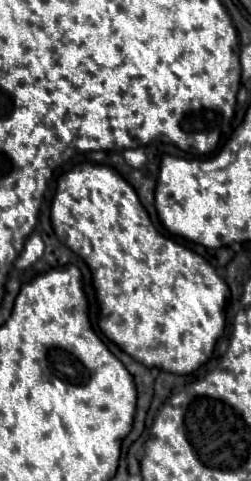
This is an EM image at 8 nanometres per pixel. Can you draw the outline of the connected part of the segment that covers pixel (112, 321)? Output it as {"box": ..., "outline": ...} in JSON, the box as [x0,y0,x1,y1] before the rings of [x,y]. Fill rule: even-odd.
{"box":[51,163,229,375],"outline":[[[81,163],[67,171],[51,205],[51,225],[61,243],[75,251],[91,269],[99,303],[99,329],[135,361],[169,373],[187,375],[199,369],[211,355],[225,329],[225,303],[229,287],[217,271],[195,251],[163,237],[149,221],[135,189],[107,165]]]}

